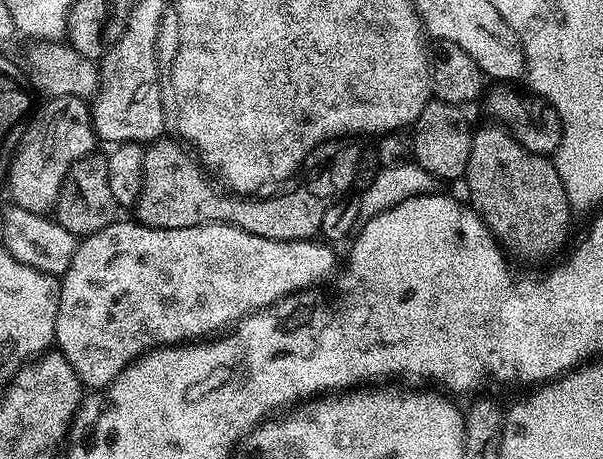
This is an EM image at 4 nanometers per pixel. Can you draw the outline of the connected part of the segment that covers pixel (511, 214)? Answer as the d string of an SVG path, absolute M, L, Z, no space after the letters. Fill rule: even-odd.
M490 127L483 128L480 132L478 129L471 137L469 166L465 177L467 192L471 195L470 207L479 213L479 217L487 223L488 233L510 255L512 252L523 260L543 260L562 250L563 243L567 240L567 231L571 228L573 209L565 194L565 186L557 174L554 159L525 150L525 146L521 146L506 128Z

